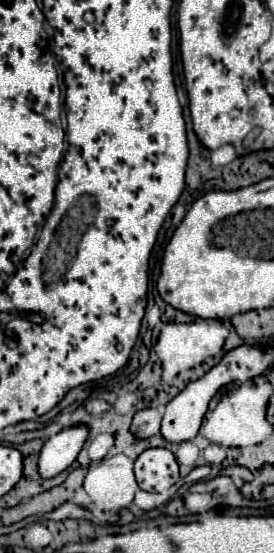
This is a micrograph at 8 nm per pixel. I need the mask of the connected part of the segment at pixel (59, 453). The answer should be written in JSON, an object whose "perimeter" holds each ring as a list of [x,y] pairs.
{"perimeter":[[[86,426],[64,428],[56,436],[48,438],[42,446],[42,454],[38,460],[38,472],[42,474],[42,478],[52,478],[66,470],[76,460],[86,438],[88,438]]]}

